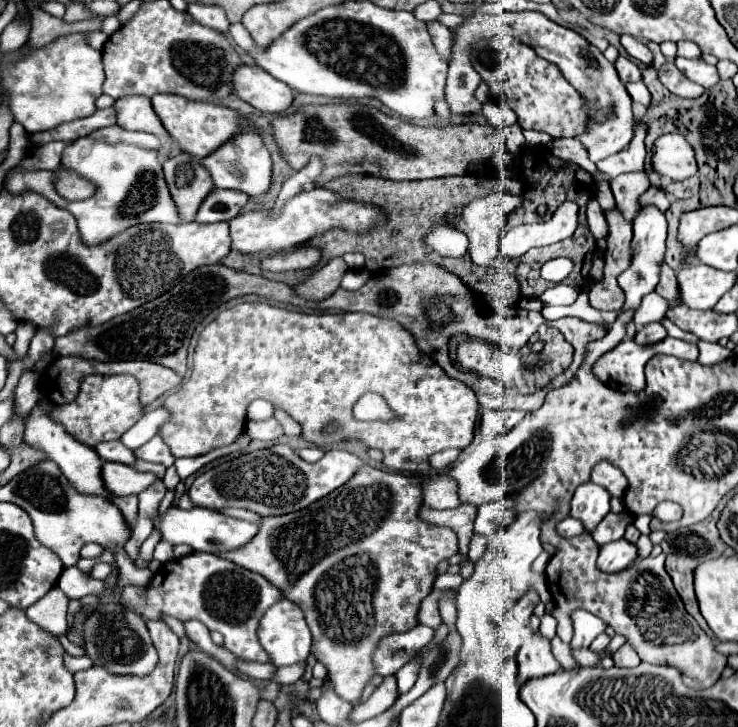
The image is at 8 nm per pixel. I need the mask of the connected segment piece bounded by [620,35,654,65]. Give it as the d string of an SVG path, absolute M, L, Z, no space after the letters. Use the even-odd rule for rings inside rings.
M622 35L622 37L620 37L620 43L624 45L624 49L628 51L630 57L634 57L634 59L646 63L646 65L652 65L654 55L652 55L652 51L650 51L642 41L634 39L632 35Z

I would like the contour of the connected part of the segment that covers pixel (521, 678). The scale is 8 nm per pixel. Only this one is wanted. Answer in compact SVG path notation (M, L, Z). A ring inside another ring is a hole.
M526 627L526 643L518 649L518 683L522 685L526 679L550 675L560 671L558 659L550 651L550 641L534 633L530 627Z

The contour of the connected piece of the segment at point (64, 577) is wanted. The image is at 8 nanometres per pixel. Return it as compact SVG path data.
M66 567L56 583L70 599L82 599L84 595L98 595L104 589L104 581L98 581L78 567Z

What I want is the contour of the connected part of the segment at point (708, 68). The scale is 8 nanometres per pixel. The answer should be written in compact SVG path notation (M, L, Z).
M676 56L675 65L677 68L694 83L702 85L704 89L712 87L718 83L718 71L714 65L708 65L702 59L687 59Z

